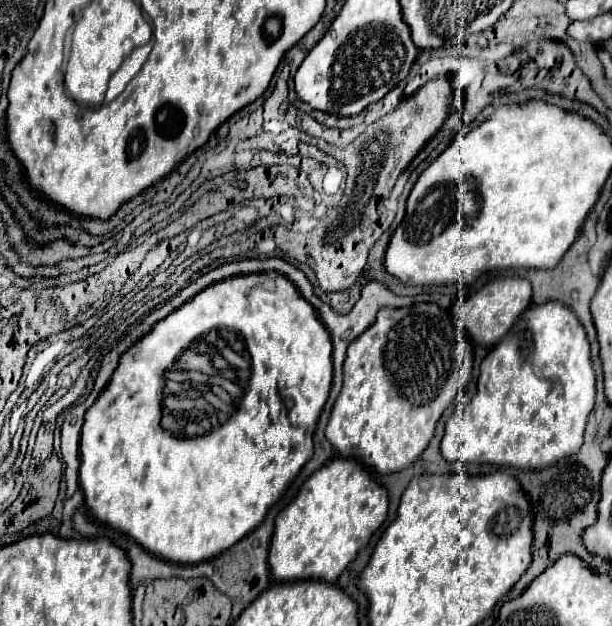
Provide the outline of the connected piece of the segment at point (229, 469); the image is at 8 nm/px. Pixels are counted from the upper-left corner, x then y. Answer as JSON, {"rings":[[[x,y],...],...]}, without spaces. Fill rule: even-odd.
{"rings":[[[265,271],[257,275],[237,275],[231,279],[225,279],[221,283],[209,285],[197,297],[189,299],[181,309],[167,315],[163,321],[159,321],[139,343],[135,343],[119,361],[109,385],[101,393],[101,397],[93,403],[93,407],[87,409],[83,431],[81,431],[81,467],[79,467],[79,481],[85,495],[85,505],[89,513],[109,523],[111,527],[127,533],[131,539],[135,539],[143,549],[149,553],[173,561],[173,563],[201,563],[207,559],[217,557],[219,553],[227,551],[231,545],[235,545],[239,539],[243,539],[247,533],[251,533],[267,515],[269,507],[281,497],[281,493],[287,489],[287,485],[297,477],[301,467],[311,459],[313,455],[313,433],[319,419],[319,413],[329,397],[331,389],[331,377],[333,377],[333,345],[329,331],[325,325],[321,325],[317,311],[297,293],[297,287],[283,277],[277,271]],[[209,331],[213,331],[213,405],[205,401],[205,405],[197,405],[195,413],[191,411],[191,399],[187,403],[165,399],[165,429],[161,427],[161,403],[163,403],[163,377],[165,371],[173,367],[175,361],[179,361],[179,355],[183,355],[195,341],[201,341]]]}

